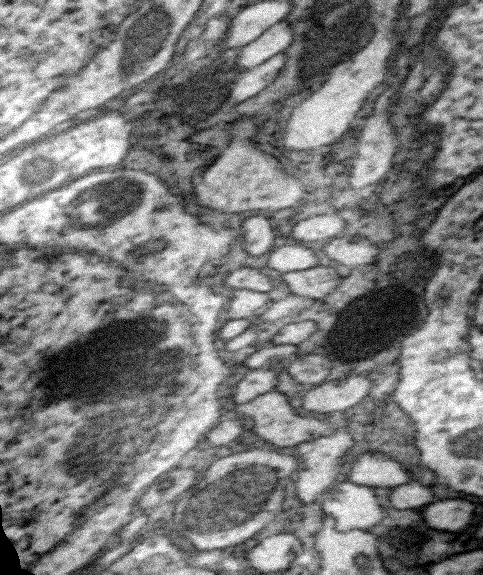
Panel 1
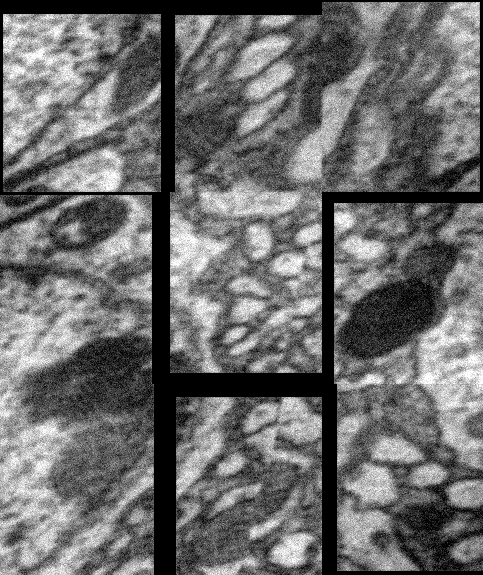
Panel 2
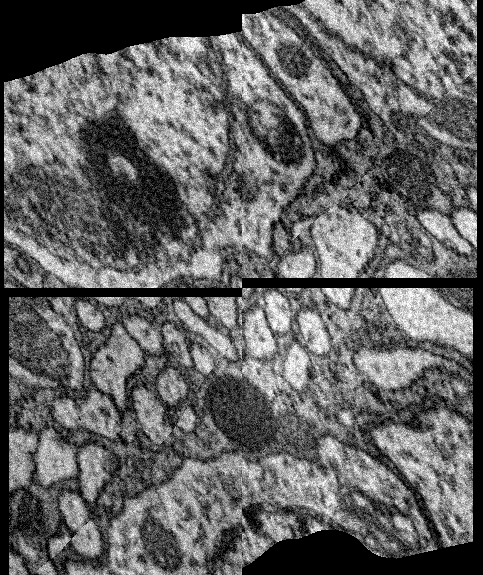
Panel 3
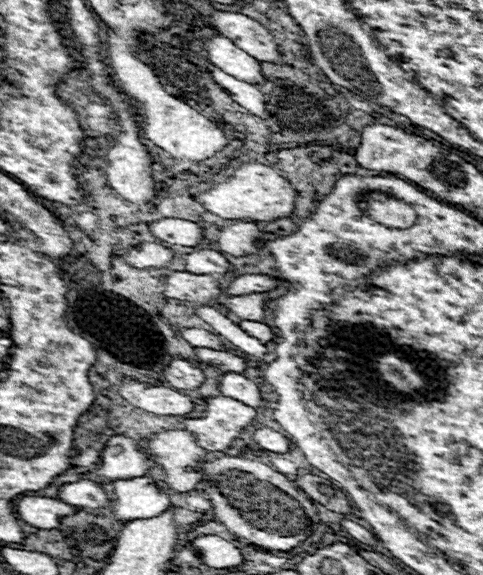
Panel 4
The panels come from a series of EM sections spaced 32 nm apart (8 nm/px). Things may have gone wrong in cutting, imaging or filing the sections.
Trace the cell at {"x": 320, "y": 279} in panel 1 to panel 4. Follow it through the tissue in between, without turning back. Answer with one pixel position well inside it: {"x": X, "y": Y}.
{"x": 191, "y": 287}

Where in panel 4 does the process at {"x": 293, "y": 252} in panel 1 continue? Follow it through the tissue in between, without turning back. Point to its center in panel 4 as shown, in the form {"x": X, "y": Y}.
{"x": 209, "y": 262}

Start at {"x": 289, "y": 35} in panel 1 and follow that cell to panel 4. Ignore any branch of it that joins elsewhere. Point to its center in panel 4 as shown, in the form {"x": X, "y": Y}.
{"x": 222, "y": 54}

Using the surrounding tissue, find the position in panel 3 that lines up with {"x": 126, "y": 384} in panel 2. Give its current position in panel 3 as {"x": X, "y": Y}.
{"x": 135, "y": 218}

